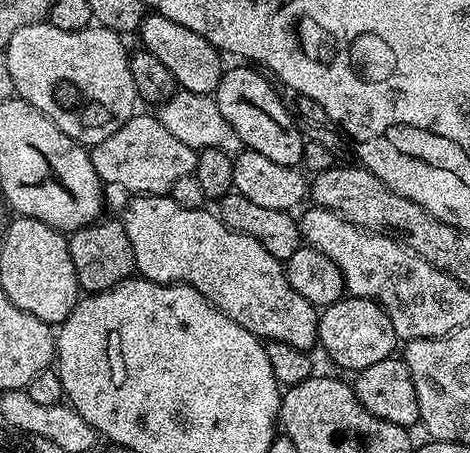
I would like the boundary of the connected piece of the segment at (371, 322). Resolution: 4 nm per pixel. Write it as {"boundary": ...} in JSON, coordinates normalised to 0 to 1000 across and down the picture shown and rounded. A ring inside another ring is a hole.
{"boundary":[[[734,651],[709,673],[687,675],[679,693],[679,768],[689,768],[700,792],[723,815],[764,819],[794,801],[813,801],[813,792],[845,777],[847,746],[838,731],[838,713],[830,713],[830,695],[821,695],[806,664],[791,664],[783,656]]]}

